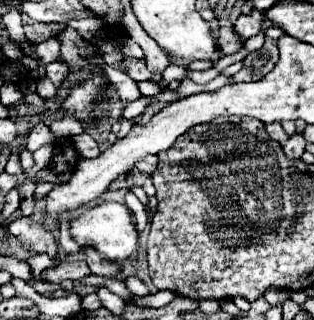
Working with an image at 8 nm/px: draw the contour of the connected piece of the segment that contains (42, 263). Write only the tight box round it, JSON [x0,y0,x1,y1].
[26,255,58,277]

